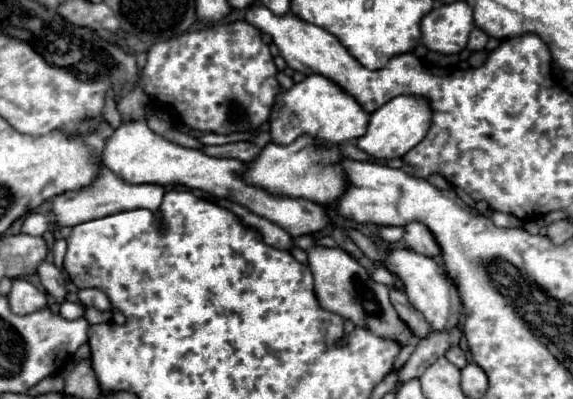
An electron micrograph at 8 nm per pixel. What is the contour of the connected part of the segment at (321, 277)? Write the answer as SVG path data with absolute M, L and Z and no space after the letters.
M301 236L301 244L295 246L307 252L309 268L315 278L315 296L325 310L353 320L353 324L365 326L377 336L391 338L401 344L409 344L411 340L415 340L411 330L405 326L405 322L399 320L395 308L391 306L387 286L369 280L367 270L357 260L353 260L347 252L343 252L341 248L319 246L315 244L313 236Z

